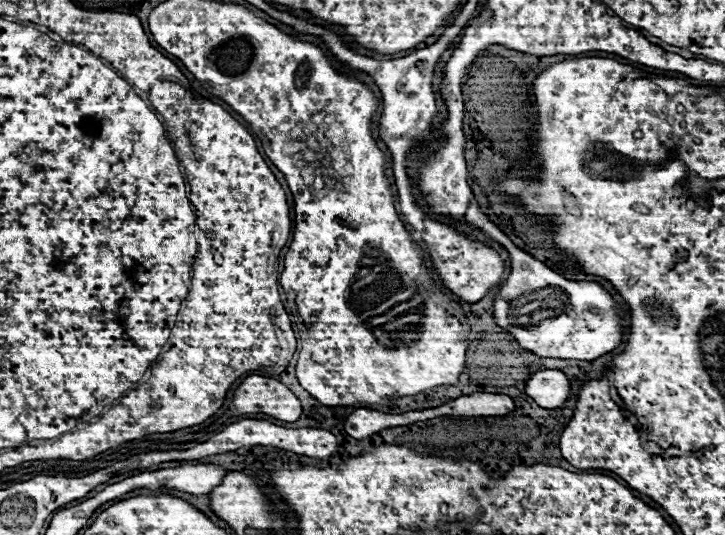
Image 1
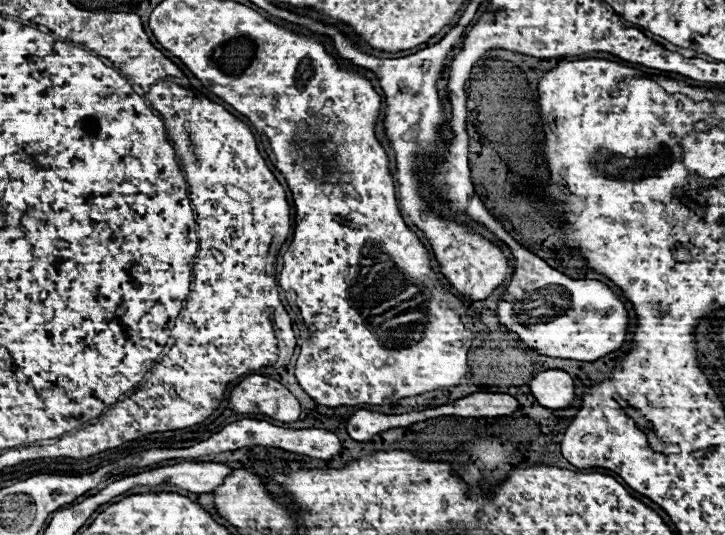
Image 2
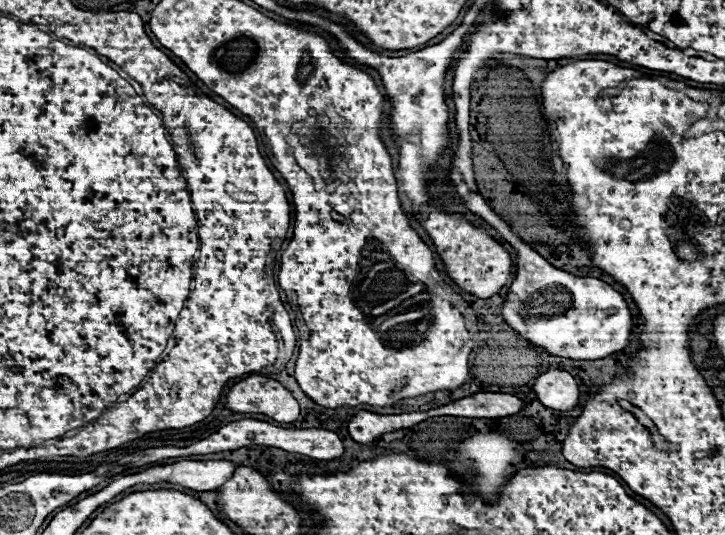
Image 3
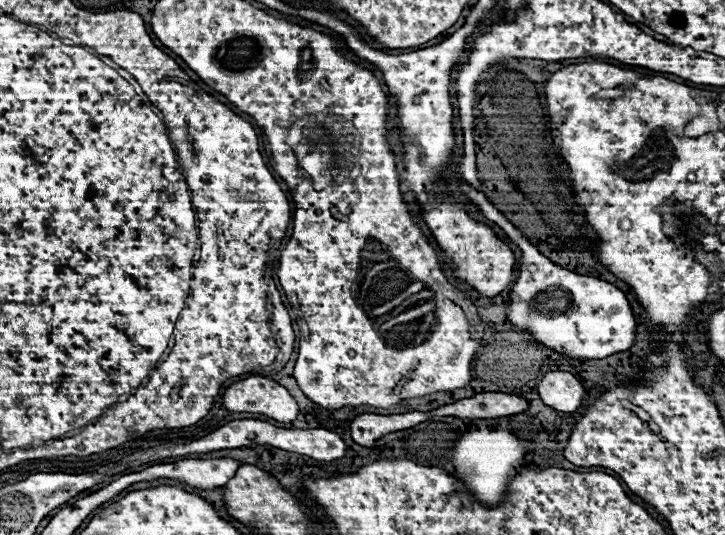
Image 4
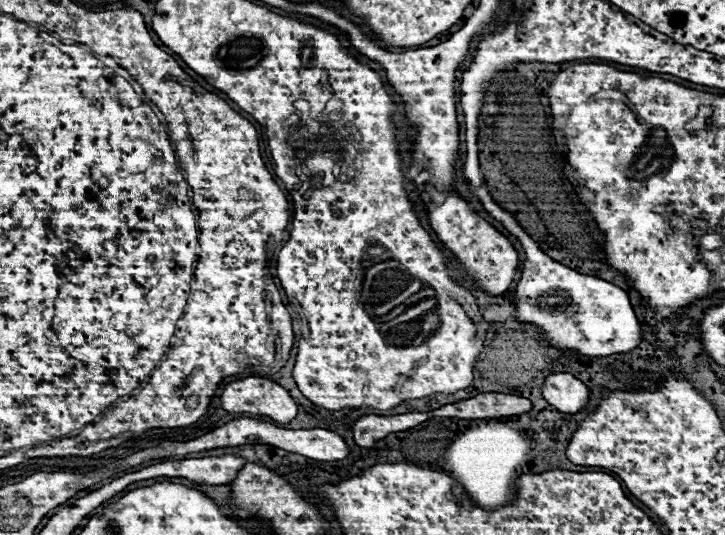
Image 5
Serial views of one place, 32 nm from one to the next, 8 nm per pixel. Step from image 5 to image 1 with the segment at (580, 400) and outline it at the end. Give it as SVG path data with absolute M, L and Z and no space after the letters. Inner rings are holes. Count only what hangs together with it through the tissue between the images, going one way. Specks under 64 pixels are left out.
M540 370L526 382L526 394L542 408L560 408L570 400L570 380L560 370Z

